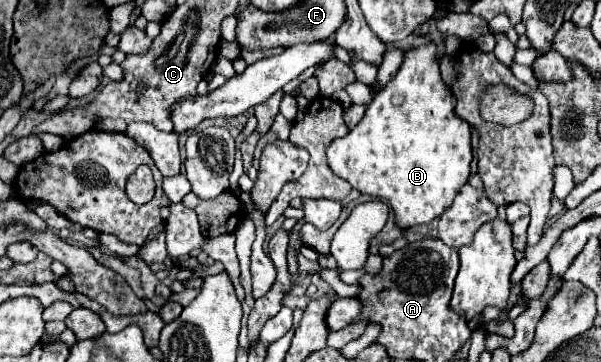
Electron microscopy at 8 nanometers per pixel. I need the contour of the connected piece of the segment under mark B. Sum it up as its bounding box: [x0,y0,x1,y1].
[326,42,472,230]

